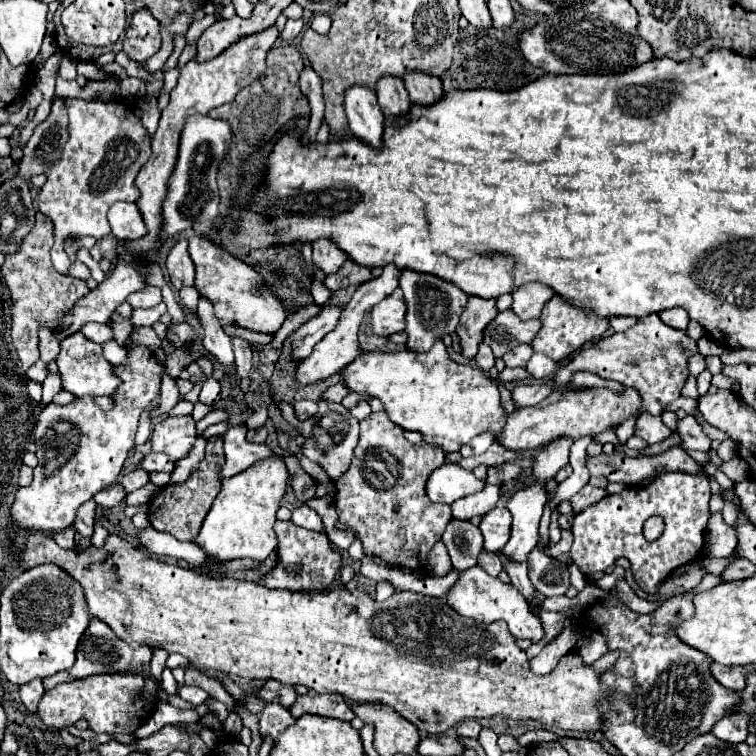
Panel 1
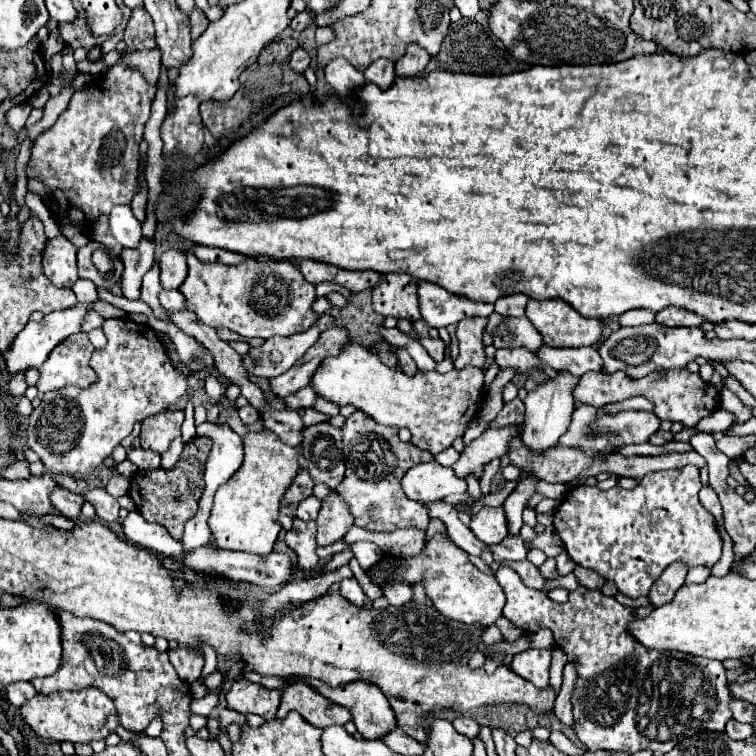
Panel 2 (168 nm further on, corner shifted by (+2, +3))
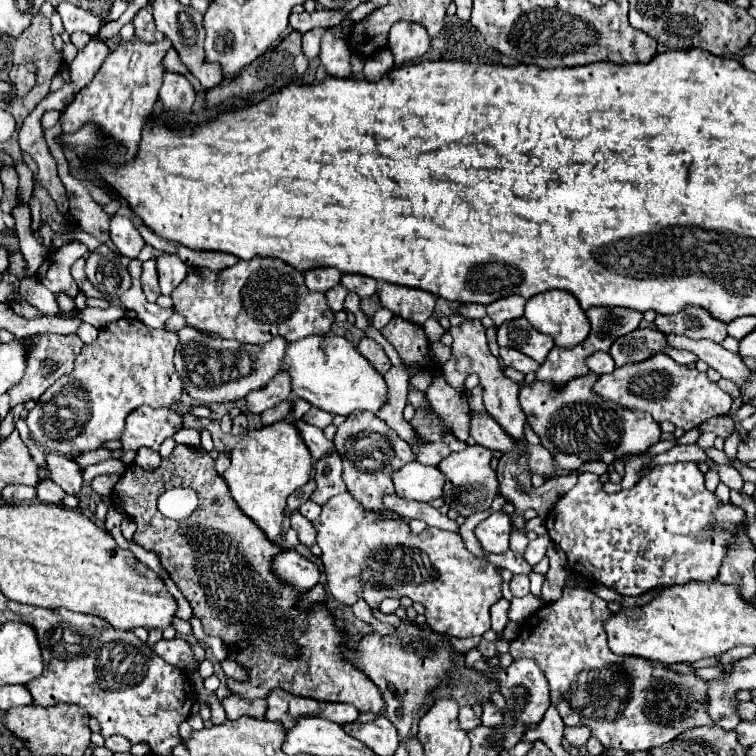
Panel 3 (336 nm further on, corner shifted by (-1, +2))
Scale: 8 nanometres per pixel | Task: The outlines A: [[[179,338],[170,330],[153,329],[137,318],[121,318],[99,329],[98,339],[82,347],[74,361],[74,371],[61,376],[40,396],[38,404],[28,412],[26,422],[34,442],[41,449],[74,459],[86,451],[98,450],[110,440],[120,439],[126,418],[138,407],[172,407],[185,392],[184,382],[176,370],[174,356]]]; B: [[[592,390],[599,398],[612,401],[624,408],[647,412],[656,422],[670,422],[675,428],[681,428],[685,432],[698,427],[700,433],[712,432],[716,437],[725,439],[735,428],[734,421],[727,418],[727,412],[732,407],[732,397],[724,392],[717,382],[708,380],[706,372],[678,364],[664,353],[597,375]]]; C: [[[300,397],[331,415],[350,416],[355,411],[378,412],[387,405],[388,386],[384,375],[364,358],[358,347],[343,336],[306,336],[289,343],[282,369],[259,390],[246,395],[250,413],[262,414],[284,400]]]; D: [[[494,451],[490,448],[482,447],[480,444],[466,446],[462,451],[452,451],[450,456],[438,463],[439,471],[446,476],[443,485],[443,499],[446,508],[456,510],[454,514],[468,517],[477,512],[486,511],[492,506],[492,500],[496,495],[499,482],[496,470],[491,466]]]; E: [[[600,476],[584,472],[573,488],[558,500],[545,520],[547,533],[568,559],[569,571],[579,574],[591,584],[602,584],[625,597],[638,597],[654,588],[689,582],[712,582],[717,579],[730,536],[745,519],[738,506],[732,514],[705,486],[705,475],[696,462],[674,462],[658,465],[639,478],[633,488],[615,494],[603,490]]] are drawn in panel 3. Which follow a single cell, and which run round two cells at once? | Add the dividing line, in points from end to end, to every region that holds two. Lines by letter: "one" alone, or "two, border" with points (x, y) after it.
A: one
B: two, border (726, 415), (710, 417), (696, 426)
C: two, border (281, 371), (285, 370), (289, 374), (293, 395)
D: one
E: one

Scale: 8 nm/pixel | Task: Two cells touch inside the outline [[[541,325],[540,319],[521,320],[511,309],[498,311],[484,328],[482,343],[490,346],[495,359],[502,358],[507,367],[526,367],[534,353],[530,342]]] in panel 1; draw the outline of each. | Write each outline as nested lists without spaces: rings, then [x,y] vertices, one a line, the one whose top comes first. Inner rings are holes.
[[[511,309],[498,311],[484,328],[482,343],[490,346],[495,359],[519,344],[530,344],[541,328],[540,319],[521,320]]]
[[[519,344],[503,354],[502,359],[509,368],[526,367],[534,350],[530,344]]]

